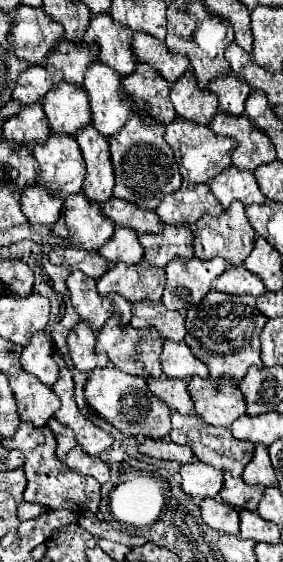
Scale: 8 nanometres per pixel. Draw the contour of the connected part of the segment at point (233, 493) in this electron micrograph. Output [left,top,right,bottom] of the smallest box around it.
[220,473,264,511]

